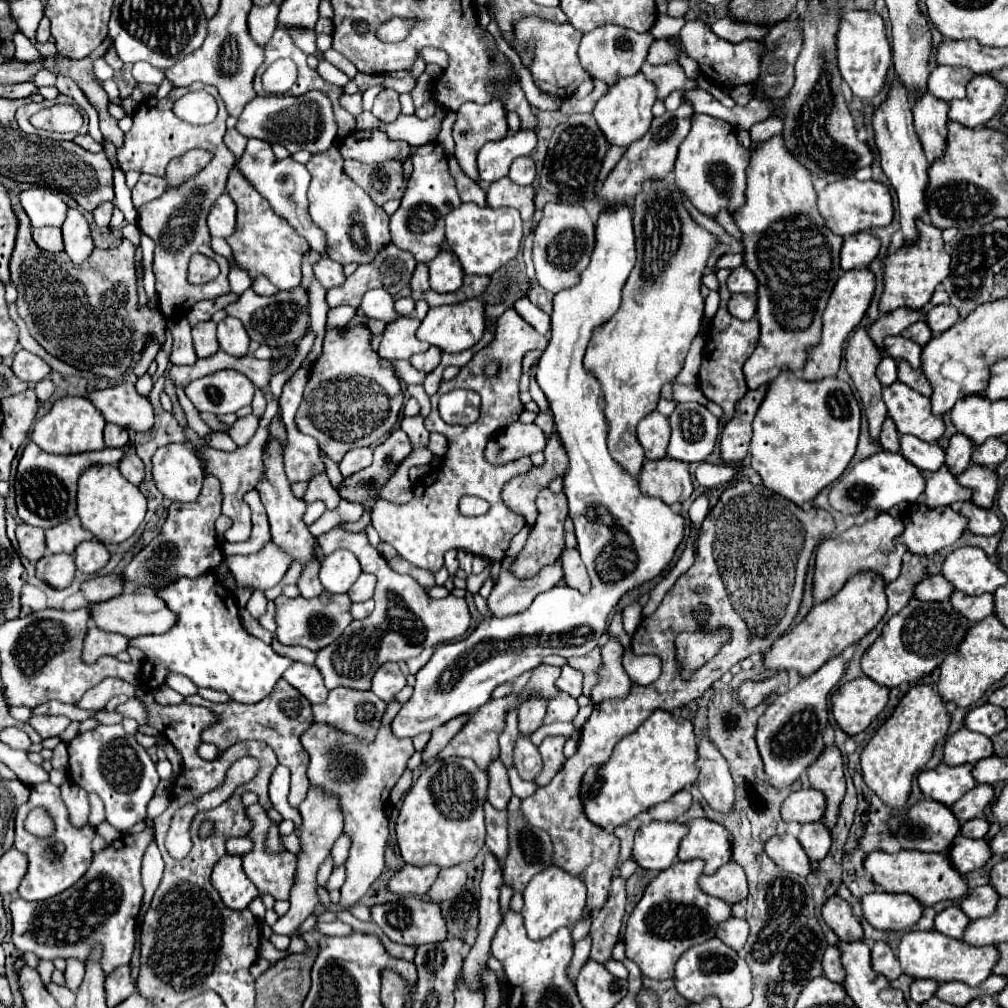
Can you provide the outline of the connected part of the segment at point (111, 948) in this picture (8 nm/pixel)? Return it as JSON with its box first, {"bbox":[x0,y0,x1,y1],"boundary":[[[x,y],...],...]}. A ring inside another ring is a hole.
{"bbox":[11,829,151,973],"boundary":[[[145,829],[137,835],[123,835],[107,845],[101,853],[93,855],[89,871],[59,897],[29,903],[15,899],[11,903],[11,940],[19,953],[35,953],[39,959],[75,957],[85,961],[95,943],[103,945],[101,967],[111,973],[115,967],[129,963],[135,941],[135,923],[141,909],[141,859],[151,841],[151,831]]]}

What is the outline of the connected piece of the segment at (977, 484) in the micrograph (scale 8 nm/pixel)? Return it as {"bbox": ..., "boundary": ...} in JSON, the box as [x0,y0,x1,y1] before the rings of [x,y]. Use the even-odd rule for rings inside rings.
{"bbox":[957,465,999,507],"boundary":[[[969,465],[963,475],[957,477],[963,487],[969,487],[973,491],[973,503],[979,507],[991,507],[995,501],[995,495],[999,491],[999,477],[993,469],[983,465]]]}

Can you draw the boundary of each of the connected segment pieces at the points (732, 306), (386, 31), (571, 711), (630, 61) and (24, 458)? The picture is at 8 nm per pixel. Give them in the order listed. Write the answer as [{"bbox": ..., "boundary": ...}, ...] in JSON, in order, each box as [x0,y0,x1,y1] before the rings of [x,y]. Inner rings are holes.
[{"bbox":[729,295,757,321],"boundary":[[[733,295],[729,301],[729,313],[741,321],[749,321],[757,315],[757,295]]]},{"bbox":[377,17,413,43],"boundary":[[[391,17],[387,21],[383,21],[379,27],[377,27],[377,37],[385,43],[397,43],[397,41],[403,41],[411,27],[413,27],[413,19],[403,19],[403,17]]]},{"bbox":[545,693,579,723],"boundary":[[[559,693],[559,697],[551,699],[547,705],[547,715],[545,723],[555,723],[555,721],[573,721],[579,711],[577,699],[569,697],[567,693]]]},{"bbox":[579,25,655,85],"boundary":[[[601,25],[583,35],[579,45],[579,59],[593,79],[603,79],[607,85],[613,85],[613,81],[619,77],[635,75],[641,69],[653,39],[655,37],[651,33],[627,33],[627,29],[619,25]]]},{"bbox":[15,441,125,529],"boundary":[[[33,441],[25,445],[25,451],[19,459],[17,477],[15,477],[15,503],[21,521],[49,529],[55,527],[75,515],[75,493],[77,493],[77,479],[91,467],[91,465],[117,465],[125,455],[123,449],[101,449],[101,451],[85,451],[77,455],[51,455],[39,449]]]}]

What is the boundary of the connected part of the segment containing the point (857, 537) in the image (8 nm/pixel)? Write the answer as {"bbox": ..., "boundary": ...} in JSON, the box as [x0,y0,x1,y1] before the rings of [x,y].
{"bbox":[813,513,907,601],"boundary":[[[887,513],[877,515],[863,525],[855,525],[845,533],[823,541],[817,549],[815,557],[815,575],[813,575],[813,597],[815,601],[831,599],[847,581],[849,575],[859,571],[877,571],[883,575],[885,583],[893,581],[901,569],[901,557],[907,551],[905,545],[895,545],[895,537],[899,537],[905,529],[901,517],[887,517]]]}

